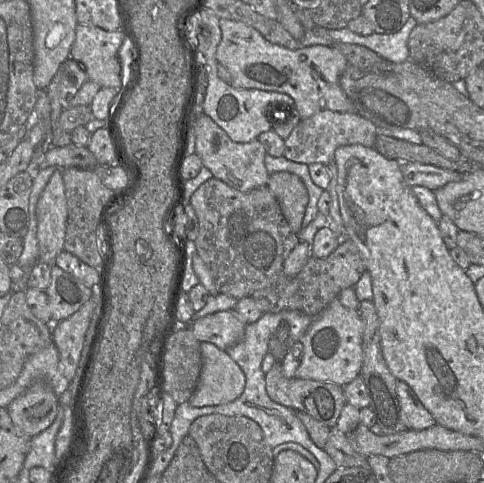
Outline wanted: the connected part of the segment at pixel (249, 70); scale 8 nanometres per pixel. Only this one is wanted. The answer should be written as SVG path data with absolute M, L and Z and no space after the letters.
M219 19L220 28L222 32L221 42L219 43L216 51L217 61L224 65L231 74L231 86L238 89L259 89L264 91L274 91L289 95L295 102L295 106L300 114L301 119L312 117L314 114L322 110L332 110L337 112L354 112L354 106L349 100L340 85L340 77L344 70L348 66L348 61L344 54L333 45L313 45L313 46L302 46L298 50L290 50L282 46L276 45L268 41L257 29L247 25L241 21L234 21L228 19Z

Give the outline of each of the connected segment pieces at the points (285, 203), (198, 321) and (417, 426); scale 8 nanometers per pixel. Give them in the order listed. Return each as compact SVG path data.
M290 172L270 175L268 188L278 200L282 213L294 233L299 233L309 202L309 193L302 179Z
M228 310L197 318L195 313L195 319L188 326L200 343L209 342L226 351L242 339L246 323L239 319L238 314L234 310Z
M397 381L396 393L401 407L401 418L407 429L424 430L436 424L434 417L406 382Z

